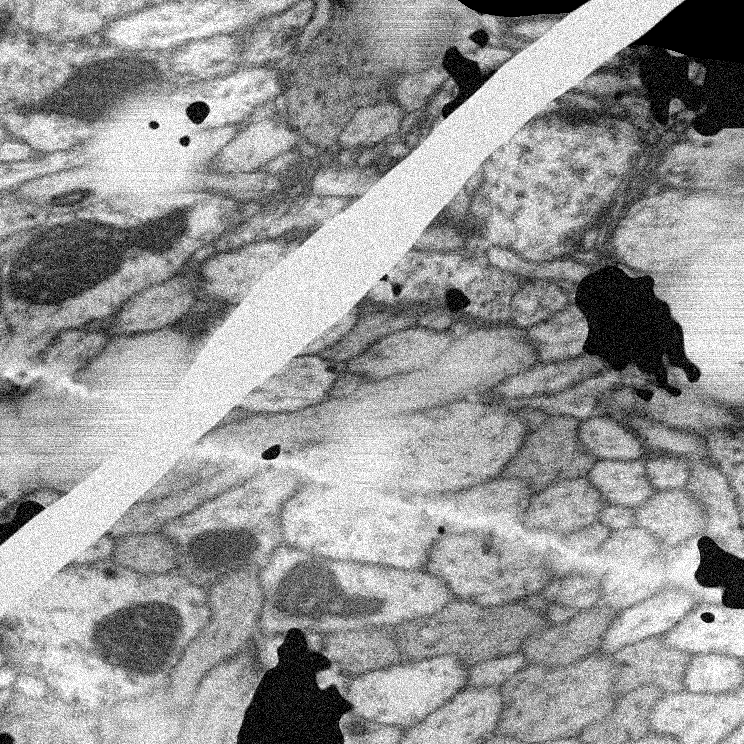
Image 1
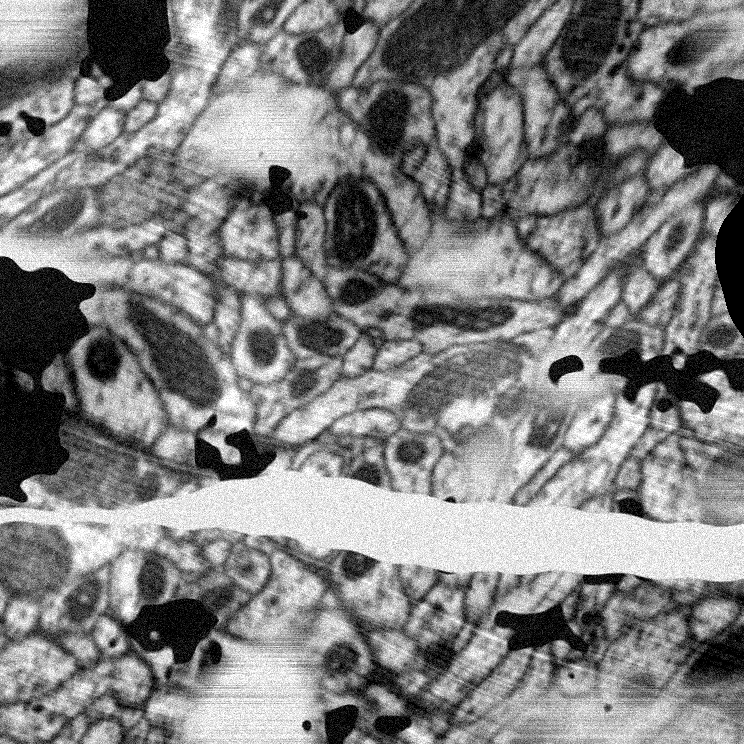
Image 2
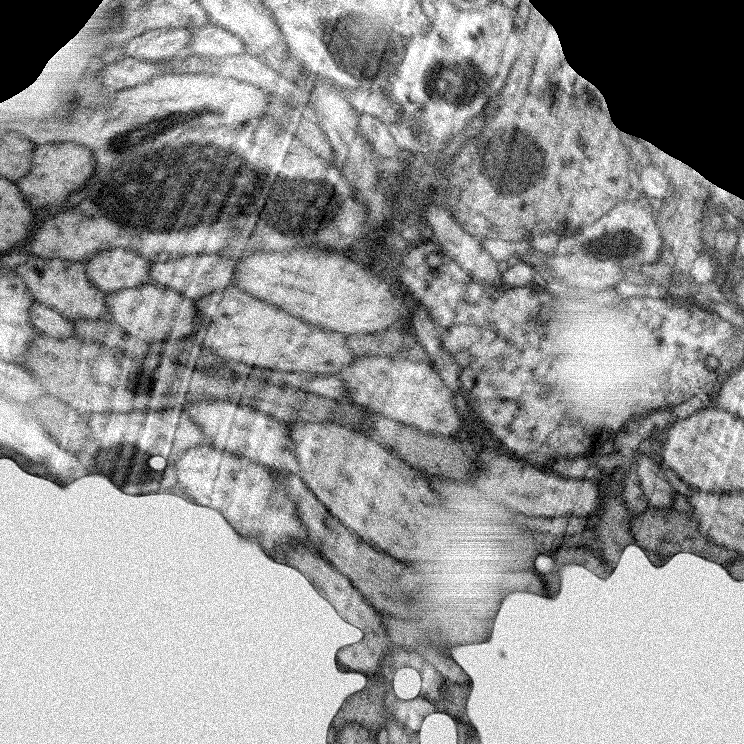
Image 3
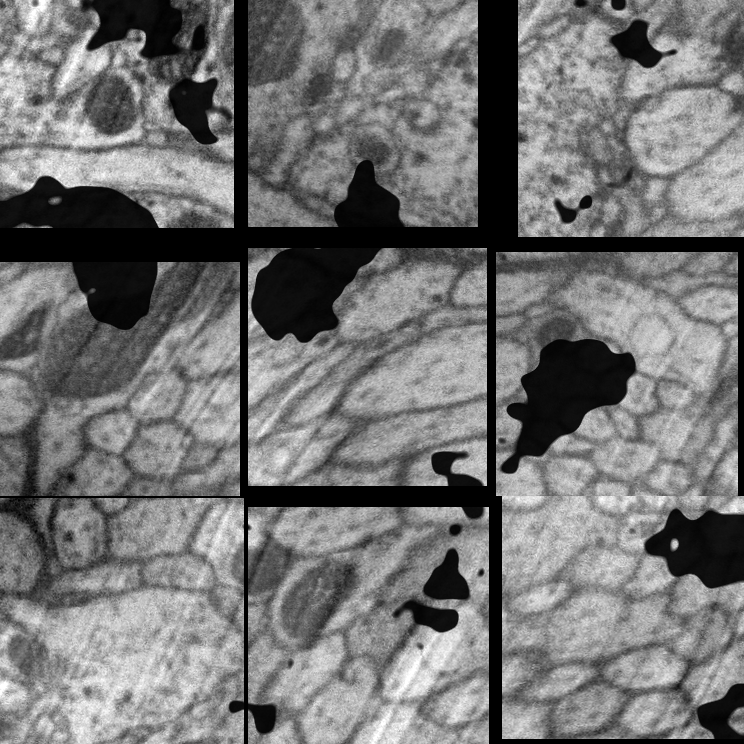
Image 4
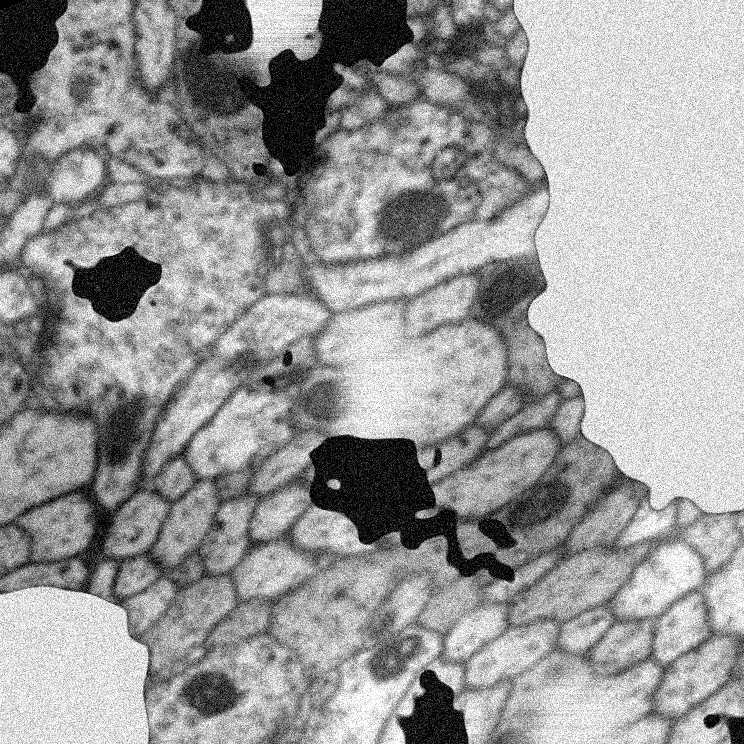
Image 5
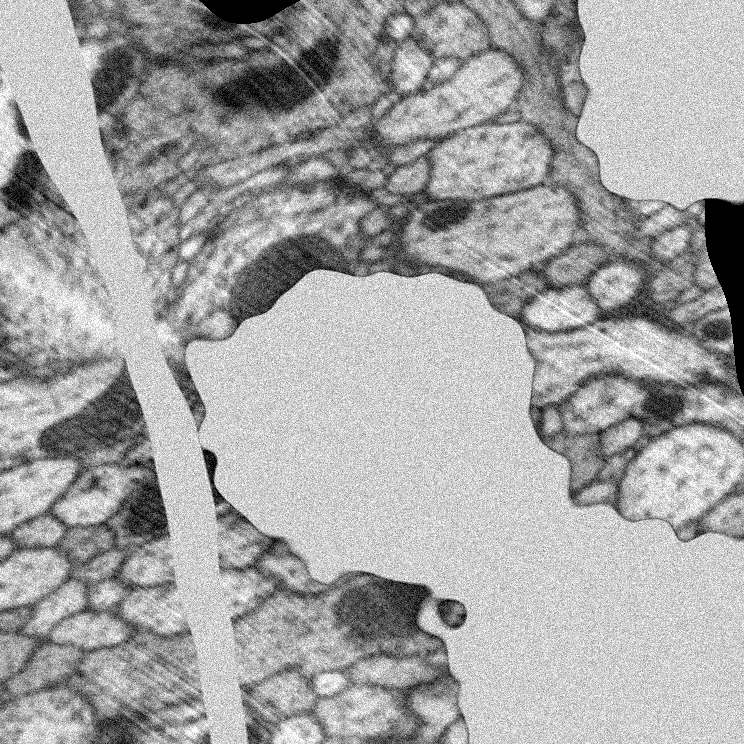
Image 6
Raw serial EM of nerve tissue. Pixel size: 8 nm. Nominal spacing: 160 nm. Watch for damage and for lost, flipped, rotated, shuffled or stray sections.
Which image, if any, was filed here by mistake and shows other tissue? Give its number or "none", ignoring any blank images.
2

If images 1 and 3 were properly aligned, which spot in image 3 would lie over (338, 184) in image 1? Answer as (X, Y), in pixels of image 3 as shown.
(483, 279)

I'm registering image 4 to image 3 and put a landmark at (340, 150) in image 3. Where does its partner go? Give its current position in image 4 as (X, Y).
(171, 182)

